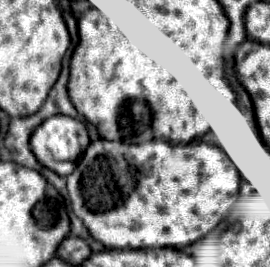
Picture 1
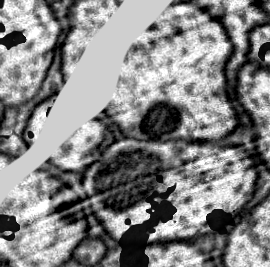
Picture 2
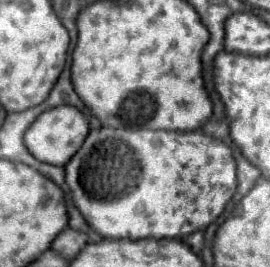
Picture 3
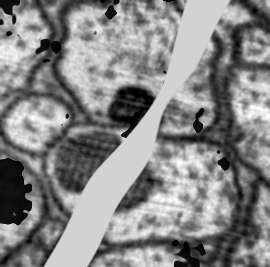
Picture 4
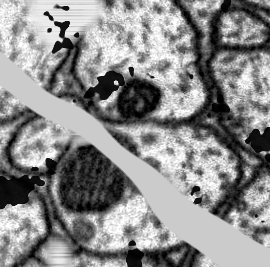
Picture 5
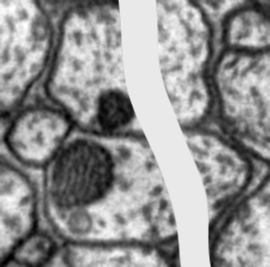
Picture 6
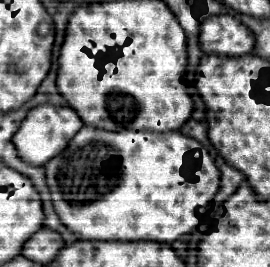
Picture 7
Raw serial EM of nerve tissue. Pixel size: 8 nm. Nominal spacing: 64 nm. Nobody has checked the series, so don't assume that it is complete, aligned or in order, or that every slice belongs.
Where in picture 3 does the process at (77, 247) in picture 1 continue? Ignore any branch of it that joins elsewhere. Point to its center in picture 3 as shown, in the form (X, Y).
(70, 243)

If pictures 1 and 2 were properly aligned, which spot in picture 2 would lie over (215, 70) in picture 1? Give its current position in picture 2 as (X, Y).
(224, 92)

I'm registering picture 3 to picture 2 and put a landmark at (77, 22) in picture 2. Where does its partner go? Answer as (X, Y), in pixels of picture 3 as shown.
(88, 29)

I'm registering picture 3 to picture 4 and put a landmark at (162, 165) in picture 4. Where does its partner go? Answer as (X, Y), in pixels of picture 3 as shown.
(147, 155)

